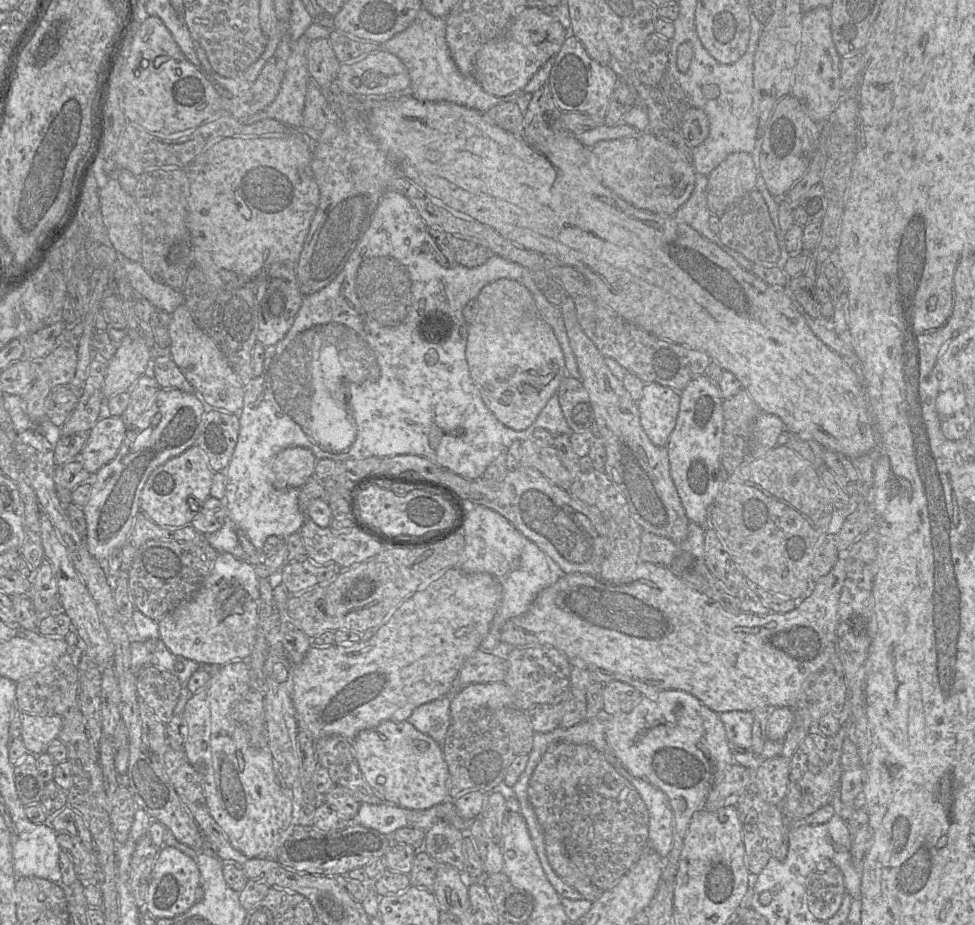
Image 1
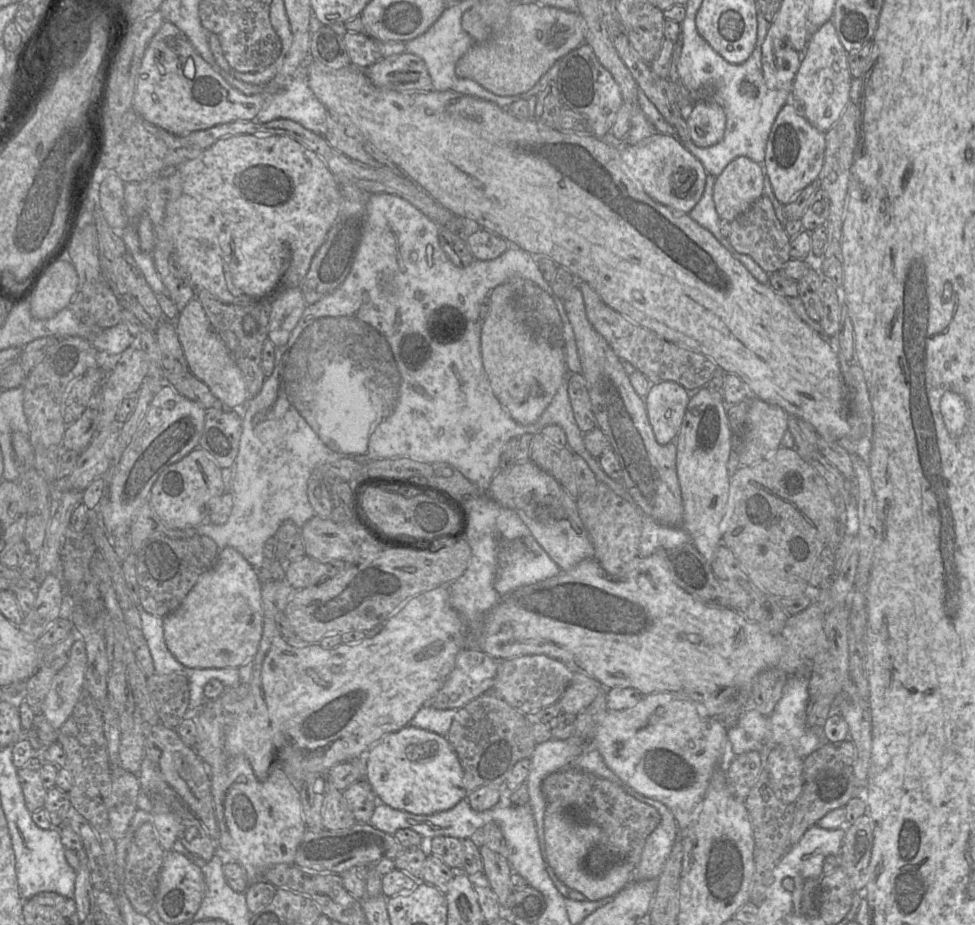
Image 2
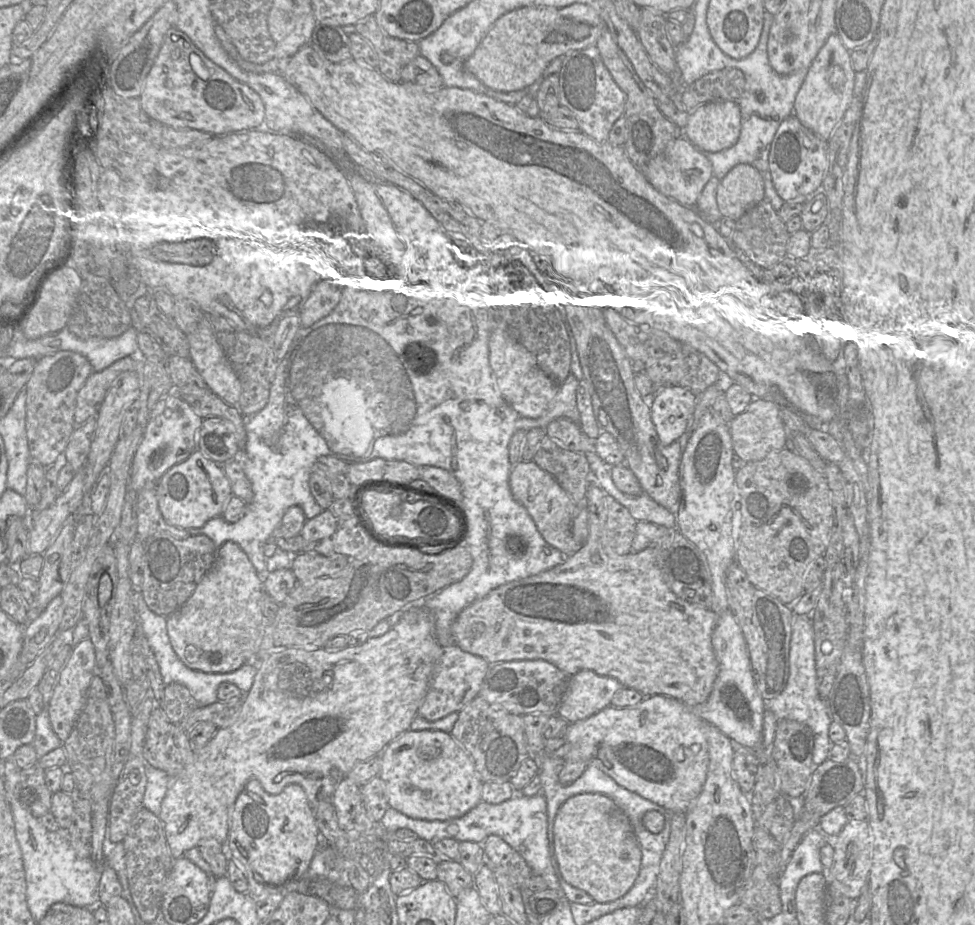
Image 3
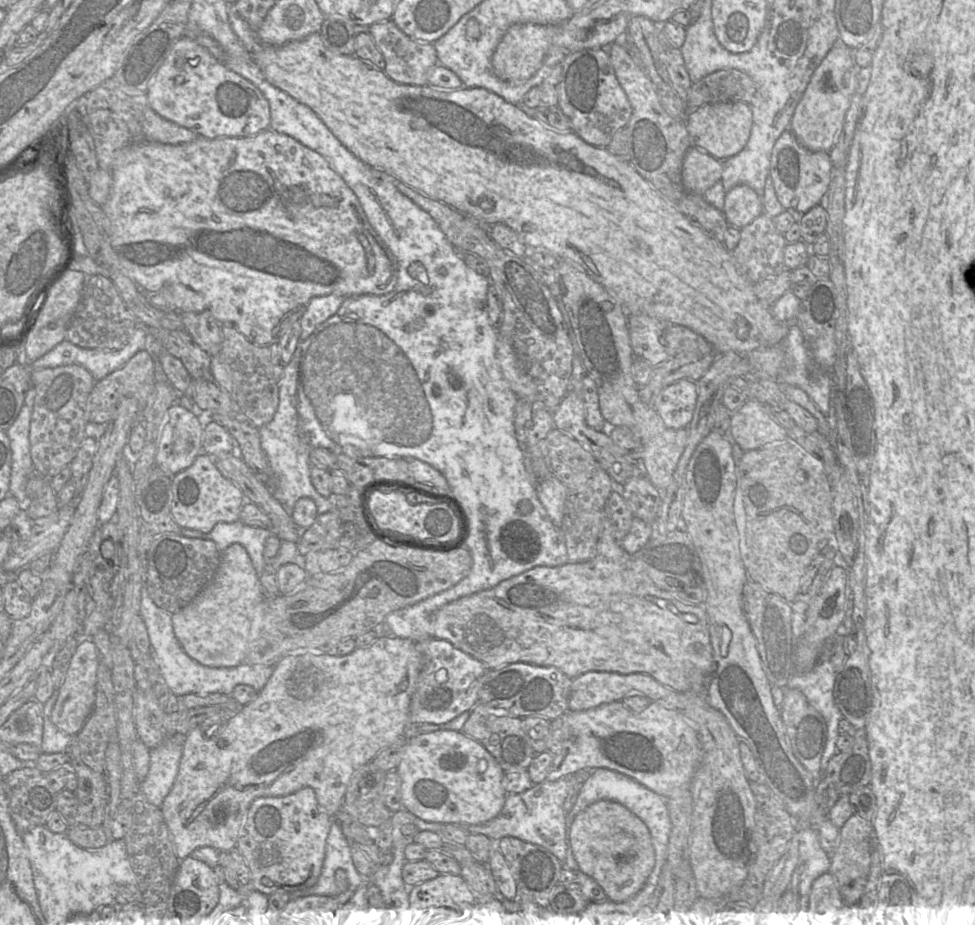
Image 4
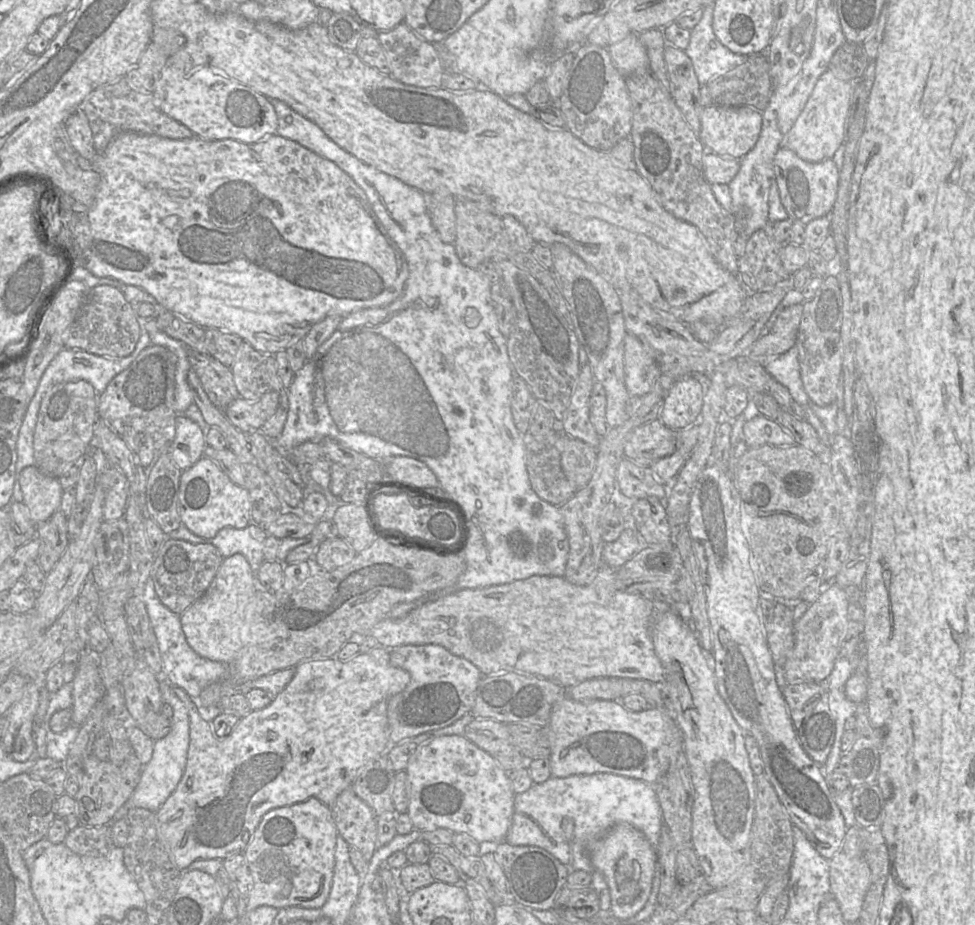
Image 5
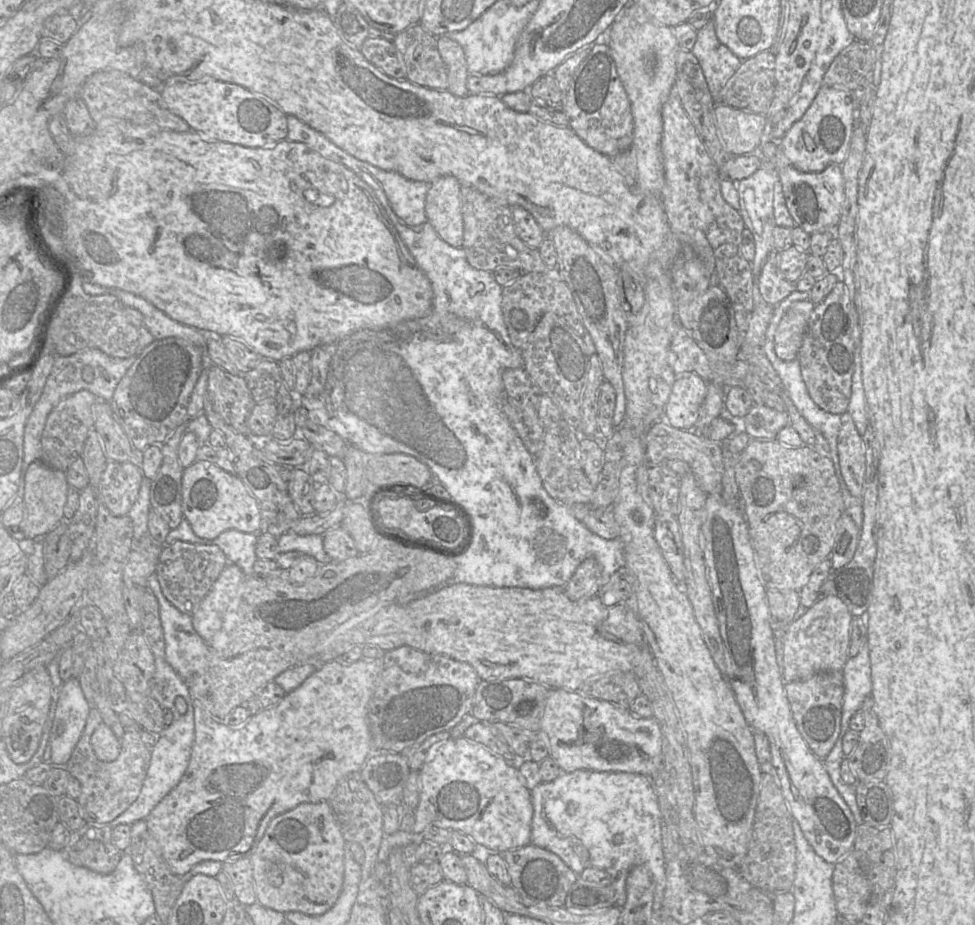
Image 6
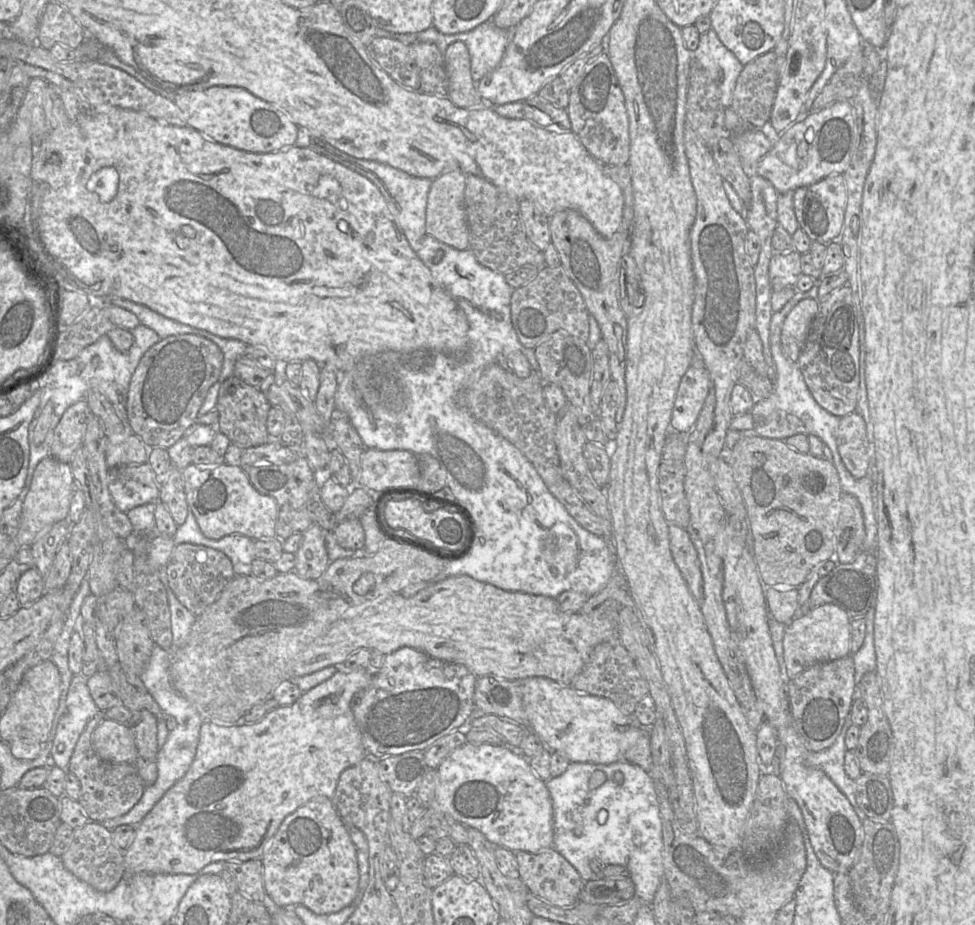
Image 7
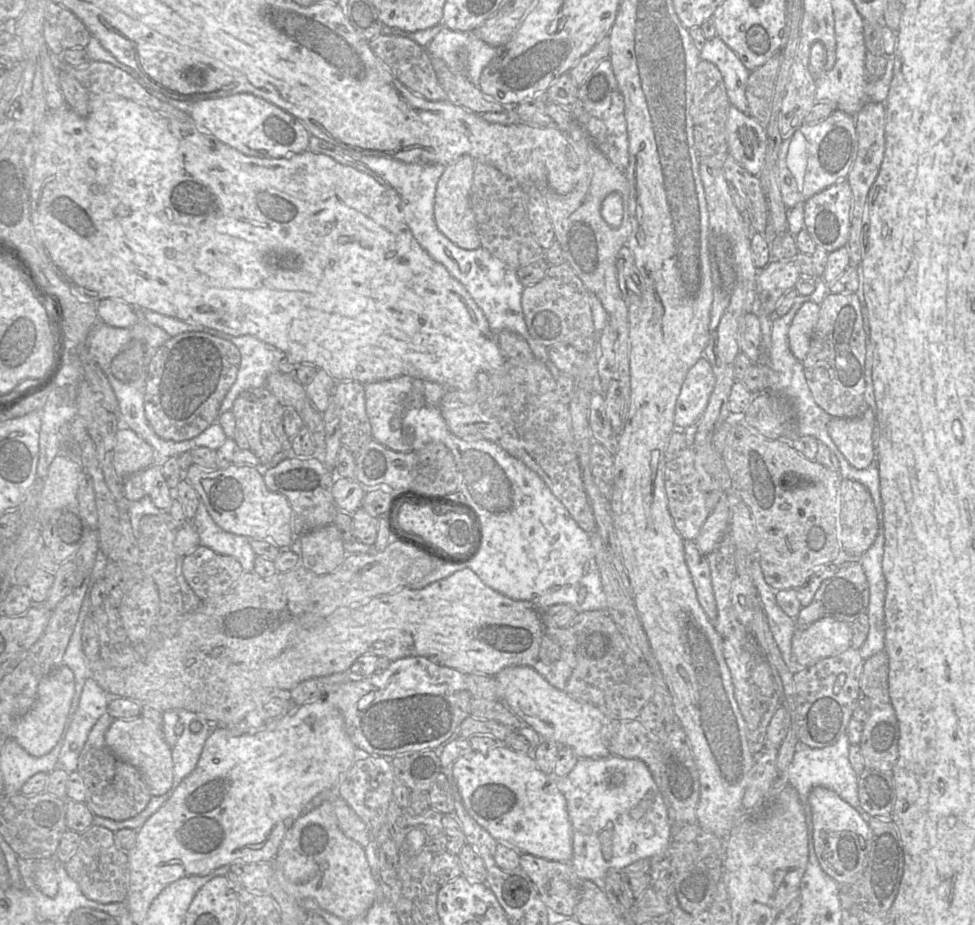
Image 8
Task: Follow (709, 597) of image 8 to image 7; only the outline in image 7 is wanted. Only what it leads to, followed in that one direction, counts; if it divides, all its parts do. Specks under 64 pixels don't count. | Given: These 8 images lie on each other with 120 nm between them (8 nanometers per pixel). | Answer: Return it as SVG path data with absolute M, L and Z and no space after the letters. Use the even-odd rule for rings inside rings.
M669 524L670 550L693 598L700 603L703 599L703 579L697 551L686 529Z

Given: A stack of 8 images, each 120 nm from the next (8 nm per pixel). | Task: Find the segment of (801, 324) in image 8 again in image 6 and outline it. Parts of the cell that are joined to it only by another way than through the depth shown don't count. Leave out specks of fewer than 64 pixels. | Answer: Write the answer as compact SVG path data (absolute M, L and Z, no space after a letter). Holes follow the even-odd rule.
M809 300L793 302L781 318L775 331L775 353L783 361L798 359L798 352L815 304Z

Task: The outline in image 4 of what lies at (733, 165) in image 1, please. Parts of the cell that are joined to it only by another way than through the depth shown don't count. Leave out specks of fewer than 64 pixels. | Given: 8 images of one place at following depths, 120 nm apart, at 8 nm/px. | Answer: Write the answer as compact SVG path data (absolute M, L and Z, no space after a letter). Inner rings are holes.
M747 185L726 192L723 214L730 226L742 229L763 213L762 197Z

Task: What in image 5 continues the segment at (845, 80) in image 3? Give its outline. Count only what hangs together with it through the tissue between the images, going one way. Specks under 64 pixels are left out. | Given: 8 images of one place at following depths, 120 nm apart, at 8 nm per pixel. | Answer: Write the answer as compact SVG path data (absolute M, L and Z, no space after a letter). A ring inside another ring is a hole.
M830 70L825 71L786 134L784 146L799 158L811 163L834 157L839 146L845 142L845 121L852 98L853 83L838 79Z

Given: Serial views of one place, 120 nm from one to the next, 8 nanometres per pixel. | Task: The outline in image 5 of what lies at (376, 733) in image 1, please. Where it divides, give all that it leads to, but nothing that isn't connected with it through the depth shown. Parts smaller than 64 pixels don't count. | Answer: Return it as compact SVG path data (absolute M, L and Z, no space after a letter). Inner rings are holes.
M464 735L439 736L426 741L411 756L405 771L406 792L409 797L407 813L415 830L424 832L445 828L453 833L465 834L479 844L500 843L505 840L512 822L515 798L508 772L489 753Z

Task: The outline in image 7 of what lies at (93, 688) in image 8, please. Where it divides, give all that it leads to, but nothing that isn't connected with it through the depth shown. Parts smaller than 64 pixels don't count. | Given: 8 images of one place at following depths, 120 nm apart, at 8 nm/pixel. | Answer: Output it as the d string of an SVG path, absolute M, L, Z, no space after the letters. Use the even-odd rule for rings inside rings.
M73 675L66 699L66 711L57 725L50 755L55 766L63 771L68 771L71 756L87 723L100 711L87 686L88 678Z

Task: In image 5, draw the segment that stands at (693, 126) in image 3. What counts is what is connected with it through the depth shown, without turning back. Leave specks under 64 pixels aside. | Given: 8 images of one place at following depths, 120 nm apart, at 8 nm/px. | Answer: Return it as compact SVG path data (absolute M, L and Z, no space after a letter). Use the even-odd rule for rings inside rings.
M707 106L700 114L700 132L698 134L707 151L720 156L742 158L754 146L762 124L762 111L749 106Z

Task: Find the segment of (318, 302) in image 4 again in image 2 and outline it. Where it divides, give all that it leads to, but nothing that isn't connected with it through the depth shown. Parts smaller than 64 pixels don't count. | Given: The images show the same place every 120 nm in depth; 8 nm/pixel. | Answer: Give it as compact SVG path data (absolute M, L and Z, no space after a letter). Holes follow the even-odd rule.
M339 185L341 209L327 233L326 239L313 256L309 270L301 283L301 291L307 305L313 304L335 291L348 276L366 221L366 208L370 195L354 185Z

